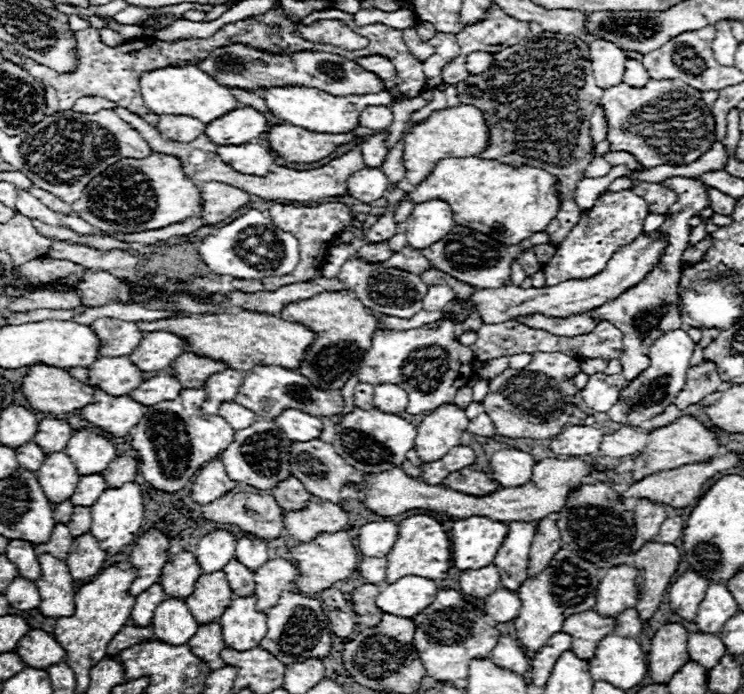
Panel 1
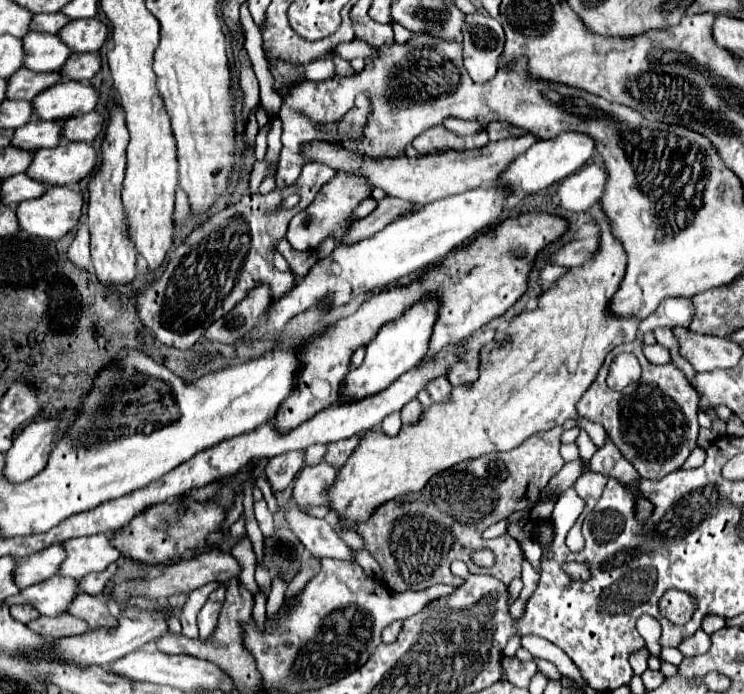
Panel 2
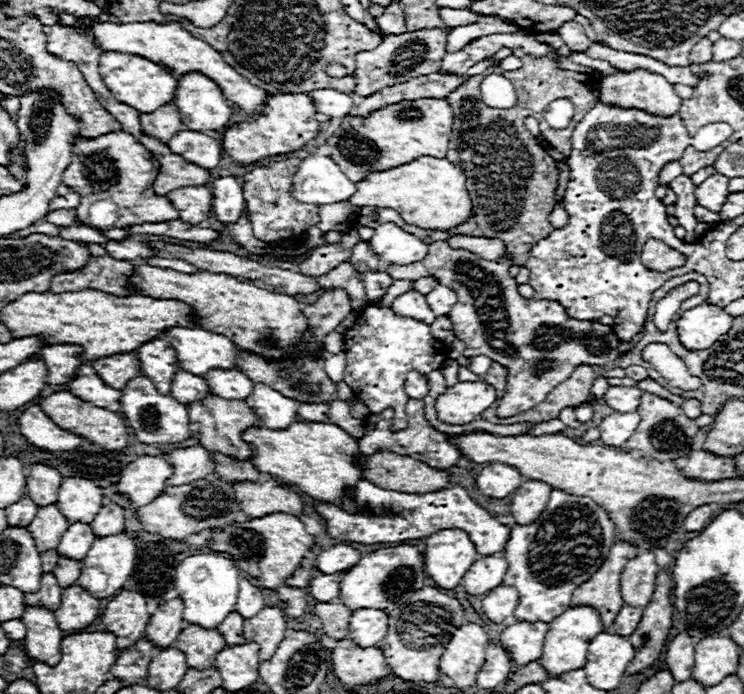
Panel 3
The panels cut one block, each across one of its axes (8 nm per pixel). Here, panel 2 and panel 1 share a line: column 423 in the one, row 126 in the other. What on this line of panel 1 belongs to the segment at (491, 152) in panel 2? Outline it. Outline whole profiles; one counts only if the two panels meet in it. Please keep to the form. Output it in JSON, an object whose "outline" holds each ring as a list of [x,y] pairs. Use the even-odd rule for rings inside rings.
{"outline":[[[162,114],[158,122],[158,132],[170,140],[182,140],[190,142],[198,138],[204,132],[204,124],[192,116],[174,116],[174,114]]]}

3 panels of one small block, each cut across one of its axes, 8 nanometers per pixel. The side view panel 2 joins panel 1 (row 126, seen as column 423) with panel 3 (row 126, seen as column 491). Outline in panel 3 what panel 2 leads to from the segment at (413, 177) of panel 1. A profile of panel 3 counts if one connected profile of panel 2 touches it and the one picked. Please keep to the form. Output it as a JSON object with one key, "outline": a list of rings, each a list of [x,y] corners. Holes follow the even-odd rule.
{"outline":[[[420,98],[404,100],[372,112],[368,118],[346,116],[342,126],[326,140],[332,146],[330,158],[342,164],[342,170],[350,180],[360,182],[374,172],[384,172],[402,164],[408,164],[420,156],[446,158],[448,142],[452,134],[452,108],[446,100]]]}

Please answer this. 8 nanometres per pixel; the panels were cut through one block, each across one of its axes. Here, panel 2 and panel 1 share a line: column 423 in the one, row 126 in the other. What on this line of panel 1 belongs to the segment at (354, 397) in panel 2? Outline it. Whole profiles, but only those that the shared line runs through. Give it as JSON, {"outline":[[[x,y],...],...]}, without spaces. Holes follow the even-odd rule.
{"outline":[[[268,88],[262,92],[270,112],[294,126],[302,126],[312,132],[322,132],[322,134],[346,134],[352,132],[360,126],[360,114],[366,106],[374,104],[392,104],[392,96],[388,92],[378,92],[378,94],[350,94],[350,96],[332,96],[328,92],[316,90],[316,88]]]}

